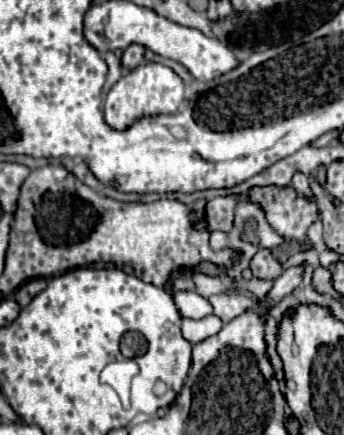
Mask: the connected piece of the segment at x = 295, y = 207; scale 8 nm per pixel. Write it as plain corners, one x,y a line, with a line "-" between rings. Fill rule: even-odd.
253,188
251,200
265,208
269,224
283,238
305,242
307,228
319,218
317,204
301,198
293,188

